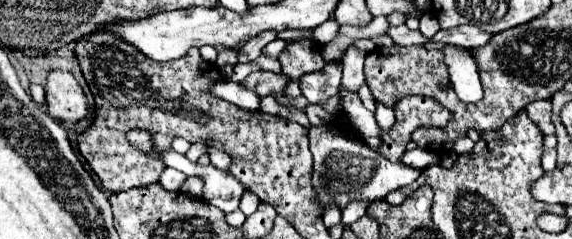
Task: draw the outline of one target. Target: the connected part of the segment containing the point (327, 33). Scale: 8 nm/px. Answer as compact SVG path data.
M334 19L326 21L324 25L320 25L318 29L312 31L312 39L314 39L318 45L326 45L326 43L330 43L332 39L336 39L338 35L340 35L340 25L338 25Z

